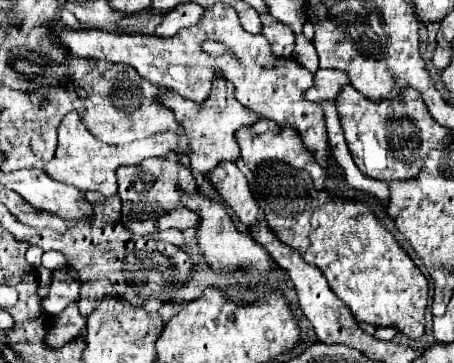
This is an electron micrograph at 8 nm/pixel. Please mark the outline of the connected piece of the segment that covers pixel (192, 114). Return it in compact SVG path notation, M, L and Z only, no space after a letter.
M222 74L214 76L212 92L204 104L194 104L192 100L186 100L180 94L174 94L174 90L160 90L158 100L162 106L172 110L176 122L180 122L180 128L188 136L190 150L186 152L186 156L190 160L190 170L194 174L204 174L204 172L212 170L216 166L216 162L236 160L240 156L240 148L236 142L236 130L240 130L244 126L252 126L260 120L258 114L254 114L252 110L248 110L240 102L236 102L234 86Z

